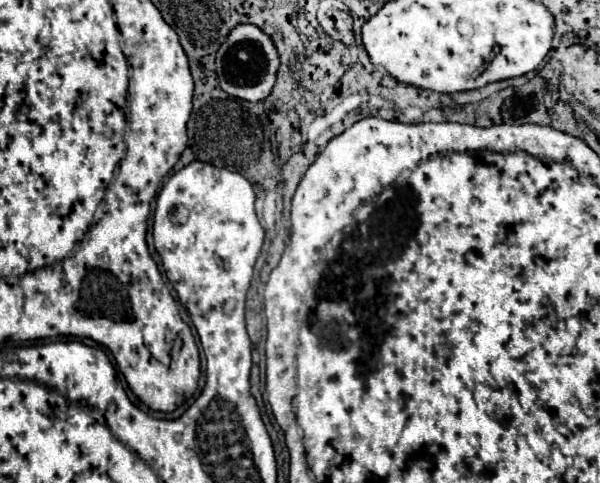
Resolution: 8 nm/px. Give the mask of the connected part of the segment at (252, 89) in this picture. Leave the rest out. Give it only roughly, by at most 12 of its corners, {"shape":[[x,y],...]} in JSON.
{"shape":[[258,26],[230,30],[216,52],[220,88],[262,102],[280,54]]}

